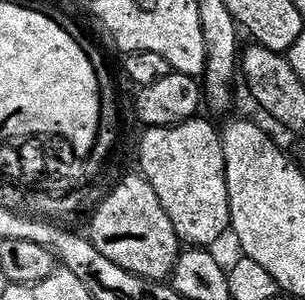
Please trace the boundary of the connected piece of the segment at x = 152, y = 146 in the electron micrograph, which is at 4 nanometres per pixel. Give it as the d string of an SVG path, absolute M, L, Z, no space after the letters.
M193 119L180 125L167 125L157 129L145 128L140 137L139 172L154 187L154 195L162 203L166 215L170 215L170 223L174 223L174 231L181 242L192 247L212 247L212 244L225 232L229 232L232 224L228 188L226 187L226 163L224 148L220 142L221 130L215 129L208 121Z

